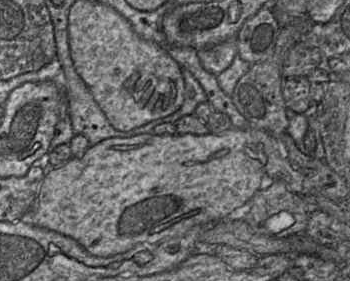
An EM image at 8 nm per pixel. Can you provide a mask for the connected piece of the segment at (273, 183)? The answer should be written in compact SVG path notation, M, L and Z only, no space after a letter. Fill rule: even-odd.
M268 179L263 188L259 189L250 200L250 209L245 221L257 234L286 238L290 235L303 234L309 216L302 196L292 192L283 181ZM281 212L289 213L293 217L293 223L287 229L273 233L268 230L267 220Z

